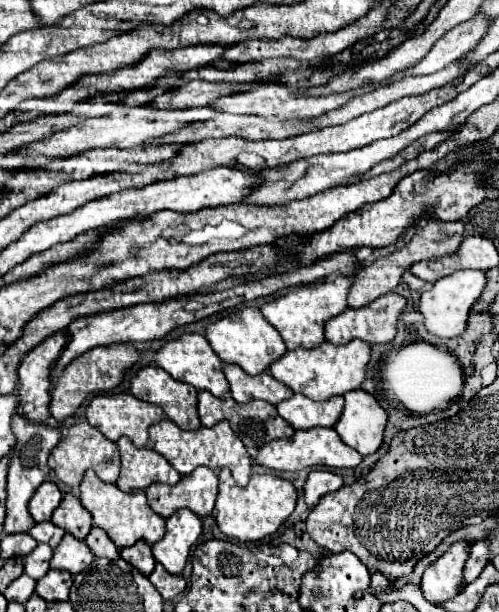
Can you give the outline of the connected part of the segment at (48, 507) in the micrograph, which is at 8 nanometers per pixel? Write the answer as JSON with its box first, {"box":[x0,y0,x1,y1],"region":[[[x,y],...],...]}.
{"box":[29,480,61,522],"region":[[[45,480],[33,494],[33,498],[29,502],[29,512],[35,522],[51,520],[51,514],[59,506],[59,502],[61,502],[61,492],[59,492],[57,484],[51,480]]]}

